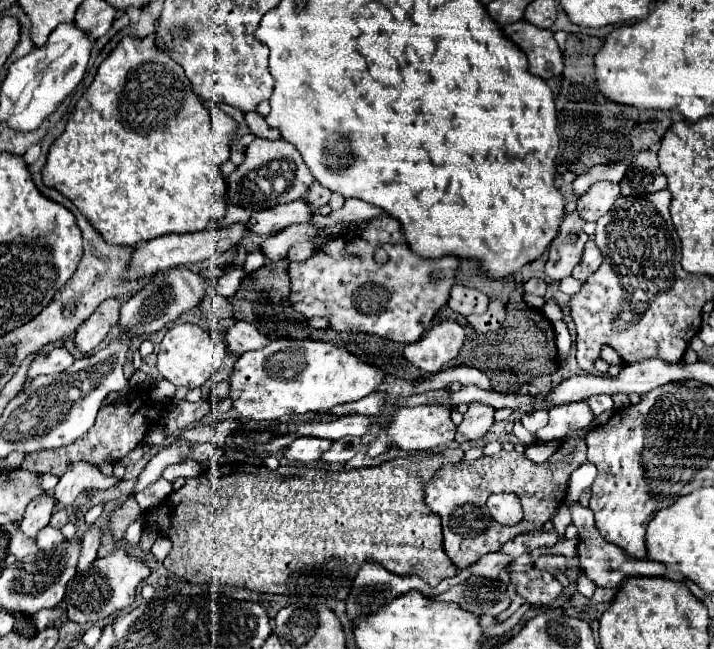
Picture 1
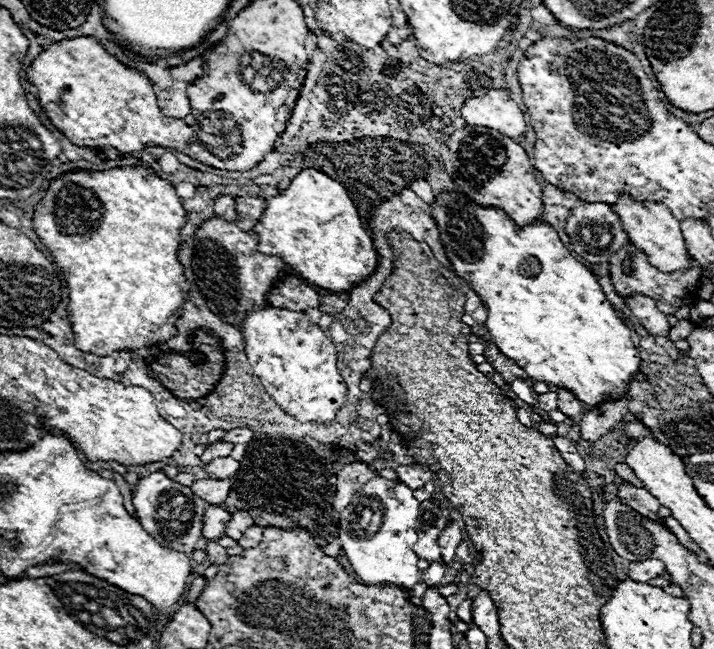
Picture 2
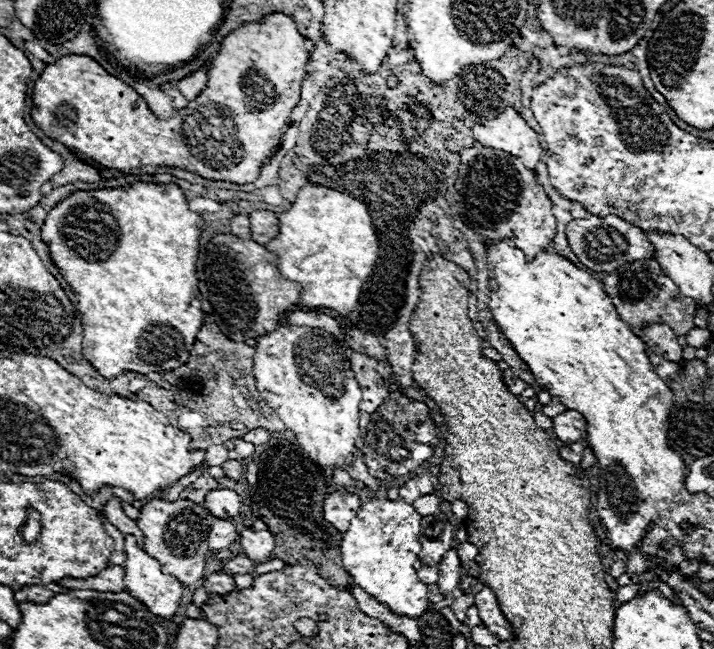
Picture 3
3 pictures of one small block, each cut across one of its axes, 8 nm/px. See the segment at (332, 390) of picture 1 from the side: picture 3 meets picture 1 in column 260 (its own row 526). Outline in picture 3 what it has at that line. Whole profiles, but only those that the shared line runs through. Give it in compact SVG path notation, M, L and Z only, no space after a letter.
M372 498L358 508L340 544L344 570L354 582L380 604L386 604L394 614L410 618L420 616L428 608L428 586L420 582L414 568L420 552L420 518L412 504L402 498L396 502Z

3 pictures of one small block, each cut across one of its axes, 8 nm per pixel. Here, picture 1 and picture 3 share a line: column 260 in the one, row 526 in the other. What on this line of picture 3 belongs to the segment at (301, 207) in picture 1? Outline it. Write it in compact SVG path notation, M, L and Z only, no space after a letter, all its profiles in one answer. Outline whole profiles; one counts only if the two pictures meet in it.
M216 518L214 524L212 524L212 528L210 528L210 534L208 534L208 546L210 546L210 550L224 550L234 540L238 540L238 532L236 532L234 524L230 520Z

